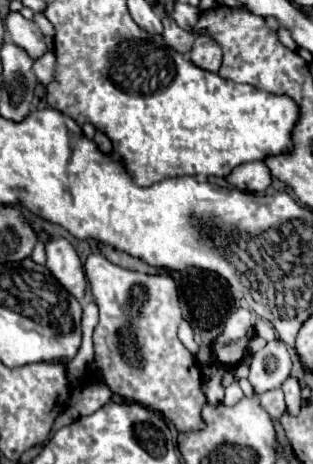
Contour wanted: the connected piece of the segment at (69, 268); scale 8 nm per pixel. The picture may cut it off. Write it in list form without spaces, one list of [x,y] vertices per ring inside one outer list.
[[[51,238],[45,250],[47,250],[45,266],[51,270],[51,274],[55,274],[59,284],[71,296],[81,300],[87,288],[87,280],[85,280],[81,260],[77,258],[77,252],[73,250],[73,246],[65,238]]]

